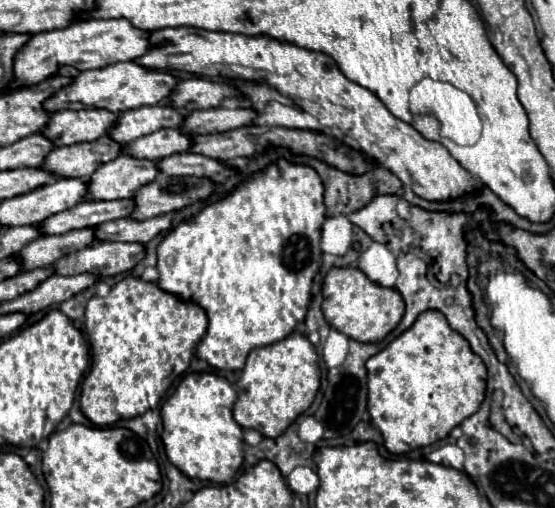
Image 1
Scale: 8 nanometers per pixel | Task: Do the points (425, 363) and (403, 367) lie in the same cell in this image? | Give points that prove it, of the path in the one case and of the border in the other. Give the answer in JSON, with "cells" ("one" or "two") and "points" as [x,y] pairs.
{"cells":"one","points":[[417,372]]}

